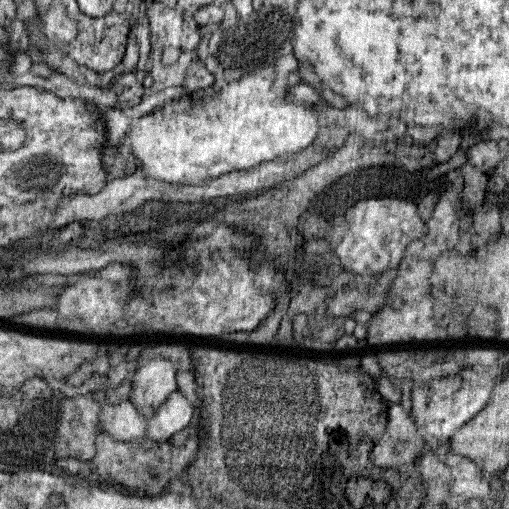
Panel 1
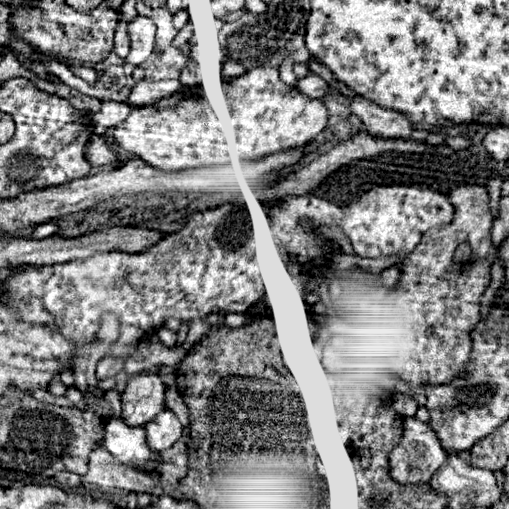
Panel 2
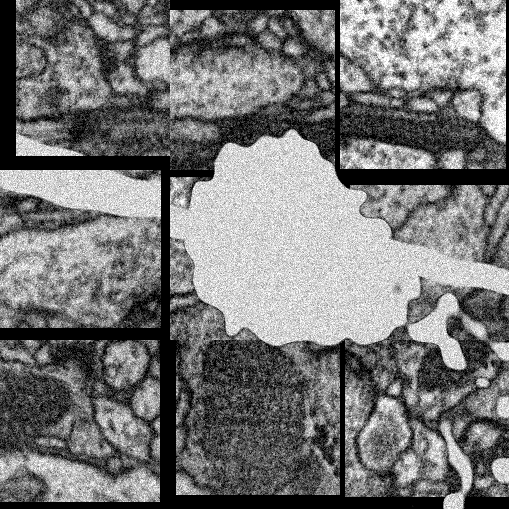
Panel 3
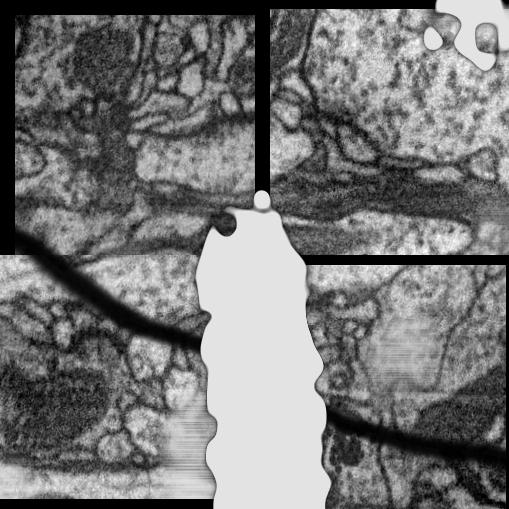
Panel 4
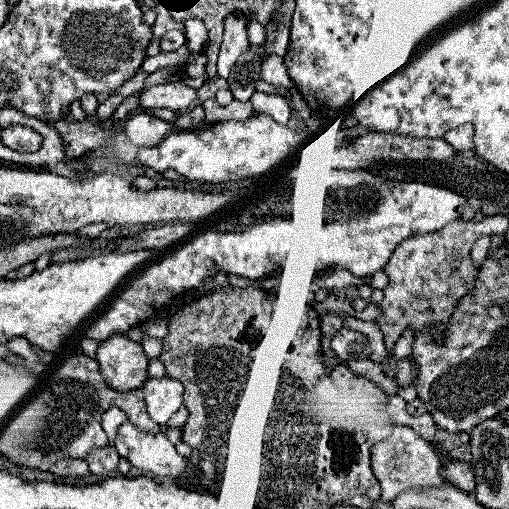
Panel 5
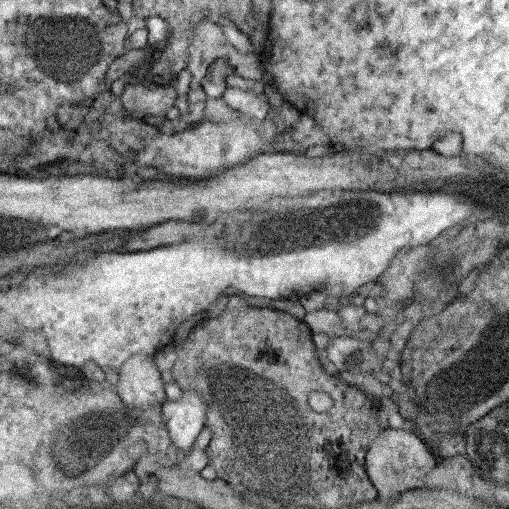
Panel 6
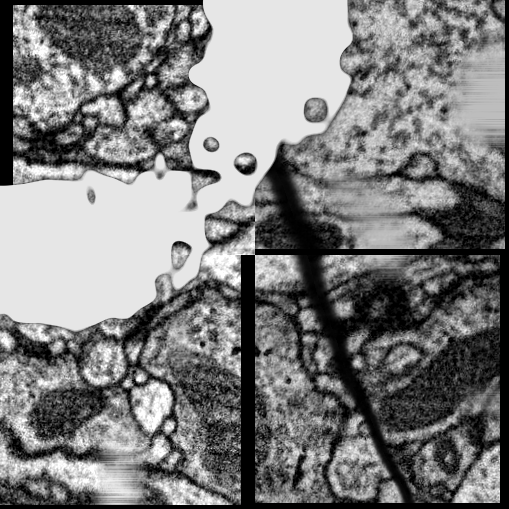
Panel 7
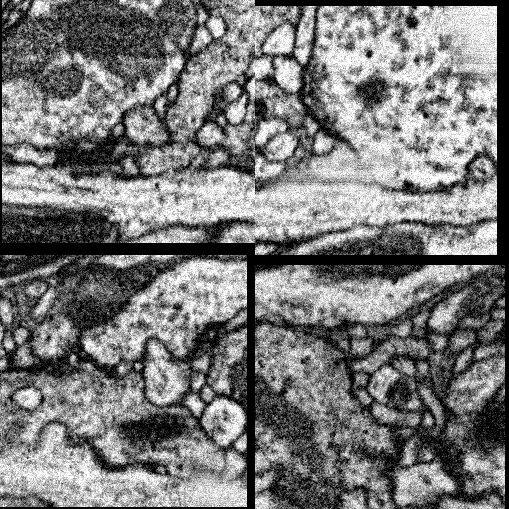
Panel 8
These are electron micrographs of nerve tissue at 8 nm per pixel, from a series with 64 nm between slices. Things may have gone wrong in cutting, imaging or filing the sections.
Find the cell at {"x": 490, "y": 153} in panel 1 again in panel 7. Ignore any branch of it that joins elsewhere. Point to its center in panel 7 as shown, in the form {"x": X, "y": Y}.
{"x": 422, "y": 166}

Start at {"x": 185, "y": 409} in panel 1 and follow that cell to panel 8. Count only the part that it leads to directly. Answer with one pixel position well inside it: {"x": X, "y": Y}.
{"x": 225, "y": 420}

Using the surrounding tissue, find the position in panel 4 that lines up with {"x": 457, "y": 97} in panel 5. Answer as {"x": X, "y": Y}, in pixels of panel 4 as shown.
{"x": 473, "y": 127}

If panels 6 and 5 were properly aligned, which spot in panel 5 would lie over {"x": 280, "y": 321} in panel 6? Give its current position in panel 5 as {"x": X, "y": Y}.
{"x": 267, "y": 300}

